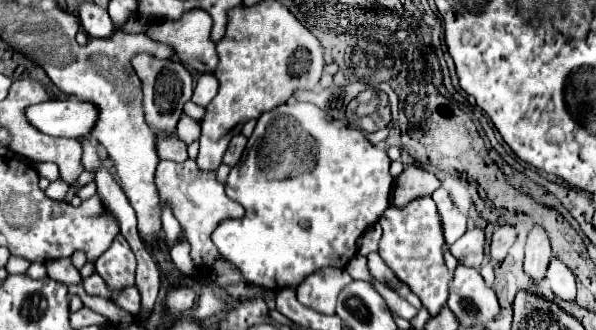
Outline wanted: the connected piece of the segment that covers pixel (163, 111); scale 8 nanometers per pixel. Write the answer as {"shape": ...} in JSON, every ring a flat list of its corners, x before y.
{"shape":[[145,54,133,58,133,68,143,82,143,104,147,114,147,124,155,130,157,136,173,136,177,122,183,114,185,102,193,96,193,80,185,66,177,60,157,60]]}

